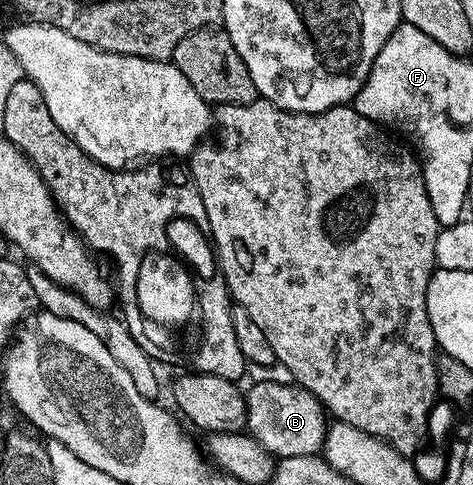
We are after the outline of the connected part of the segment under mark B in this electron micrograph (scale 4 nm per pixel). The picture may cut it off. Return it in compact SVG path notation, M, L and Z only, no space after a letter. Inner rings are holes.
M256 382L246 390L244 404L247 433L277 459L316 454L323 447L326 411L319 400L300 386L287 382Z

